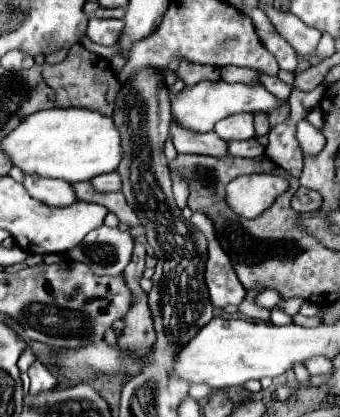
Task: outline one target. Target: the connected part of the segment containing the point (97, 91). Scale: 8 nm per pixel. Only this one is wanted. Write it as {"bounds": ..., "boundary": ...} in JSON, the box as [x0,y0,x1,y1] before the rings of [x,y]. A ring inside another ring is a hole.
{"bounds":[43,44,119,116],"boundary":[[[73,44],[63,62],[59,62],[59,64],[45,62],[43,80],[47,82],[49,88],[55,90],[55,104],[63,104],[63,108],[79,106],[79,108],[103,112],[103,116],[111,116],[111,112],[113,112],[119,82],[115,80],[111,68],[109,68],[109,62],[105,66],[105,60],[101,56],[87,52],[81,44]]]}

